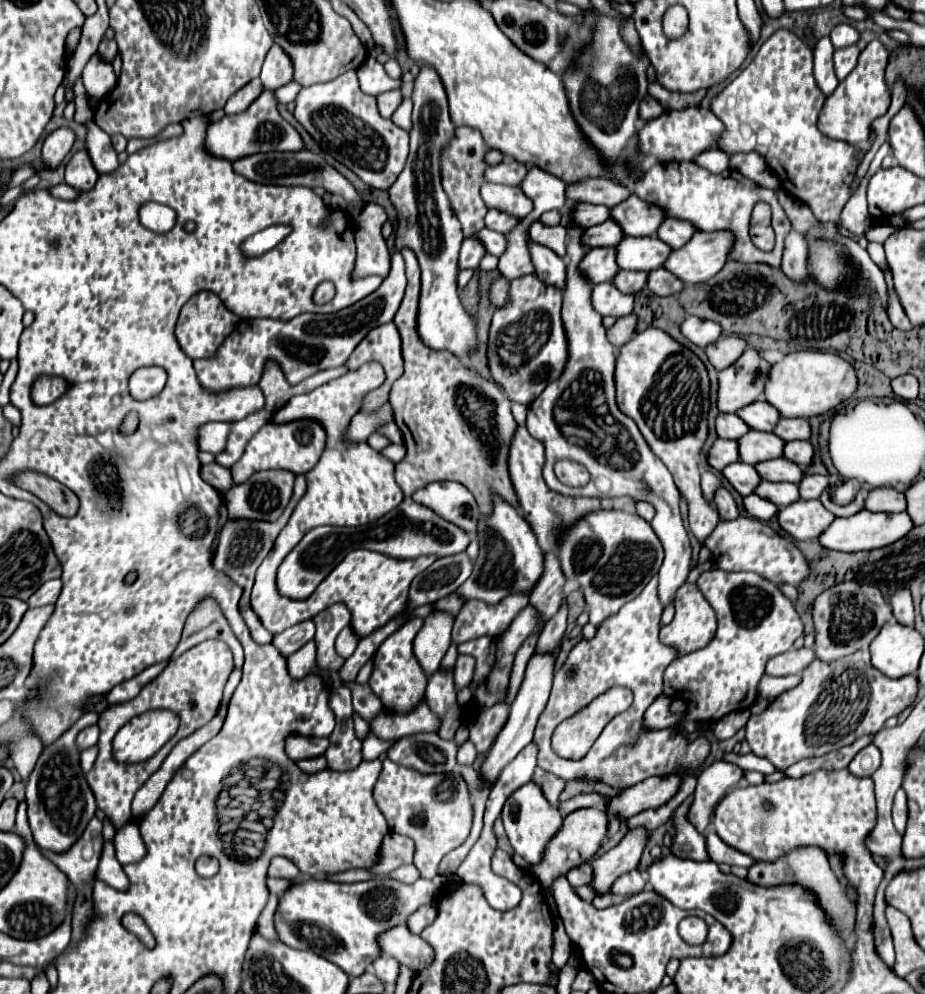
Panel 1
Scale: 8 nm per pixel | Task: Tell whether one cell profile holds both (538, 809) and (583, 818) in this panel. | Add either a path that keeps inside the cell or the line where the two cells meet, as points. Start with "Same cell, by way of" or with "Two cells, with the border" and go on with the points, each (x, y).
Two cells, with the border (531, 868), (542, 862), (547, 844), (550, 843), (551, 838), (558, 834), (559, 828), (562, 828), (563, 815)

